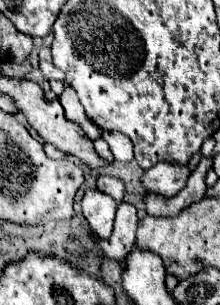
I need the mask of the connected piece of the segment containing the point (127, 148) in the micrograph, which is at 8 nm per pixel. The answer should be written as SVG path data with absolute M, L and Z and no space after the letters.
M104 131L102 139L106 139L106 143L110 145L116 161L124 161L124 163L132 161L132 141L126 135Z

